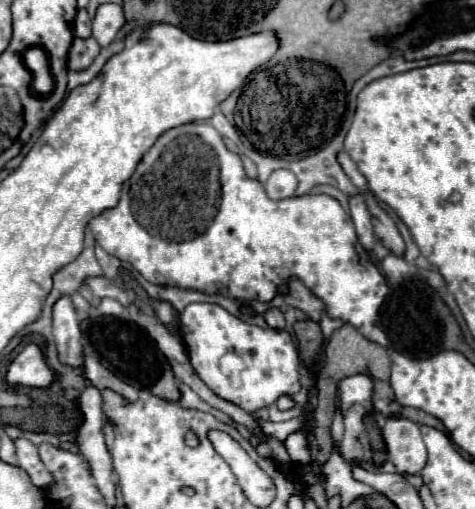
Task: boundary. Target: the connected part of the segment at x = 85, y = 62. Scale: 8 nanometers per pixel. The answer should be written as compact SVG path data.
M74 39L70 47L70 57L68 57L68 67L70 69L86 69L94 57L100 53L100 45L96 39Z

